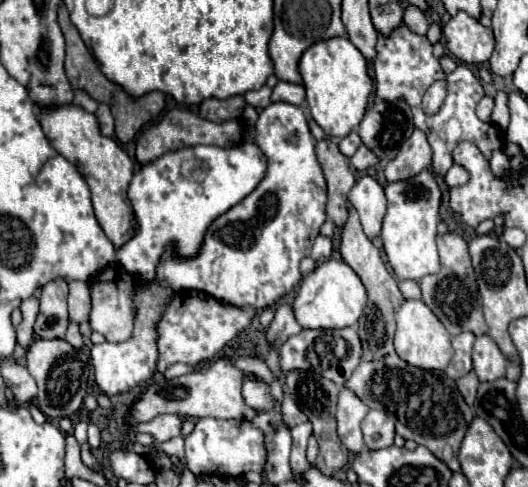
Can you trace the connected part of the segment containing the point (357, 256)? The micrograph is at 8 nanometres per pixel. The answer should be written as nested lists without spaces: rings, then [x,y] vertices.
[[[350,206],[350,216],[346,226],[342,228],[342,242],[340,242],[340,254],[344,258],[344,262],[358,274],[358,278],[362,280],[366,292],[368,292],[368,304],[364,308],[364,316],[360,316],[358,320],[358,336],[362,342],[362,360],[380,360],[388,354],[394,352],[394,330],[396,330],[396,322],[394,322],[394,312],[402,306],[404,296],[398,290],[398,280],[394,274],[388,272],[380,250],[372,244],[372,240],[366,238],[366,234],[362,232],[360,220],[356,210]]]

